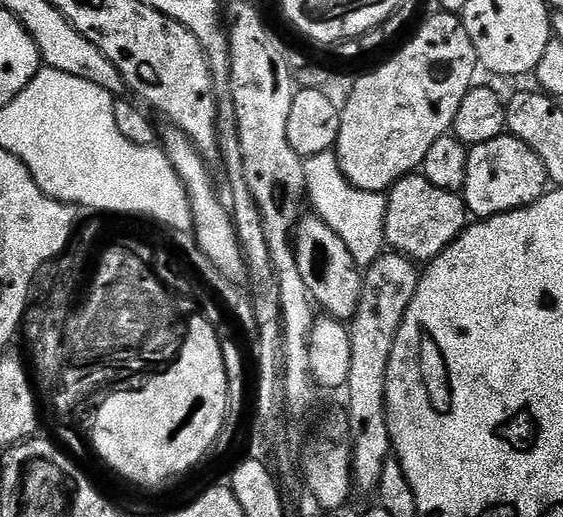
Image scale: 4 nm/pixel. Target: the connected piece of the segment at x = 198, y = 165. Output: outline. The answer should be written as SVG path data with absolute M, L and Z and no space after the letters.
M166 127L160 133L160 148L170 163L176 175L182 180L182 186L186 188L188 203L192 211L190 220L194 242L208 255L208 259L220 271L220 275L228 275L228 279L239 283L247 280L246 256L242 253L238 232L234 226L234 218L231 210L218 198L218 189L210 178L210 169L207 160L199 153L196 146L179 129Z

